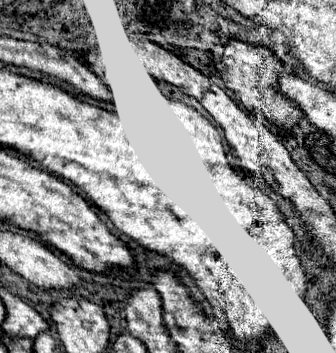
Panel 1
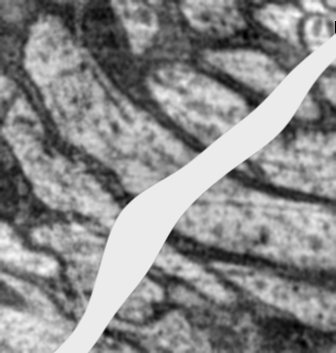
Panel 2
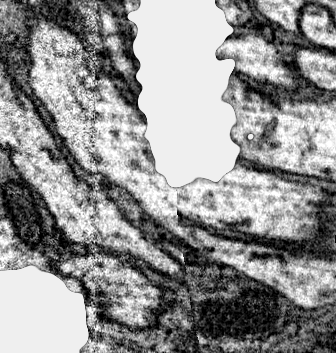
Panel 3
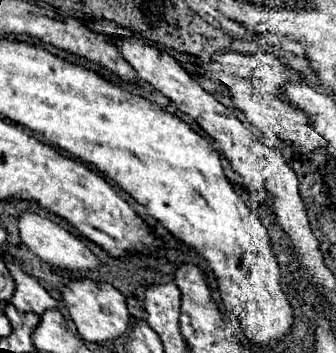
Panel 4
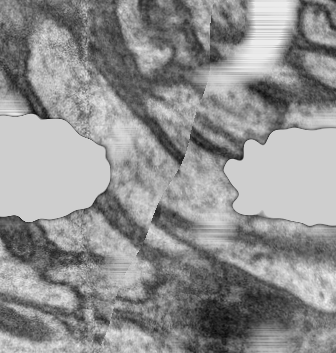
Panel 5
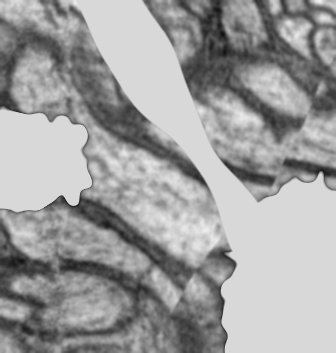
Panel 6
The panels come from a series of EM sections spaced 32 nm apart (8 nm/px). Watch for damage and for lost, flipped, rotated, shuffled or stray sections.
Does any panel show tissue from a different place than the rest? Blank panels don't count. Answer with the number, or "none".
none

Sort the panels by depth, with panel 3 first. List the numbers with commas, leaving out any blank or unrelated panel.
3, 5, 2, 6, 1, 4

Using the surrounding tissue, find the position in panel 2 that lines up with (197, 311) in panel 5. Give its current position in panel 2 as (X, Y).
(212, 337)

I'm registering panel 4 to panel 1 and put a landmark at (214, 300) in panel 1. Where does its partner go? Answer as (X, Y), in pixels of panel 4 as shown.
(230, 307)

